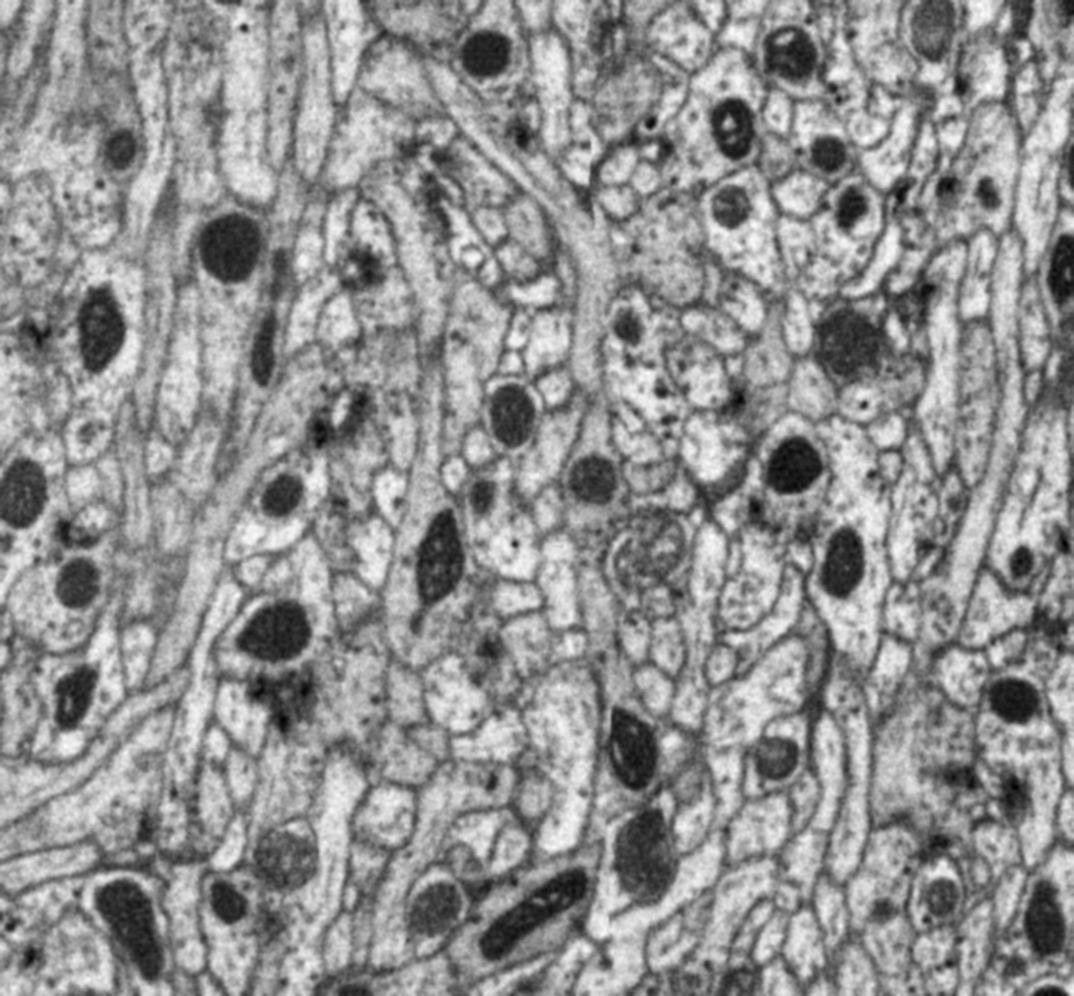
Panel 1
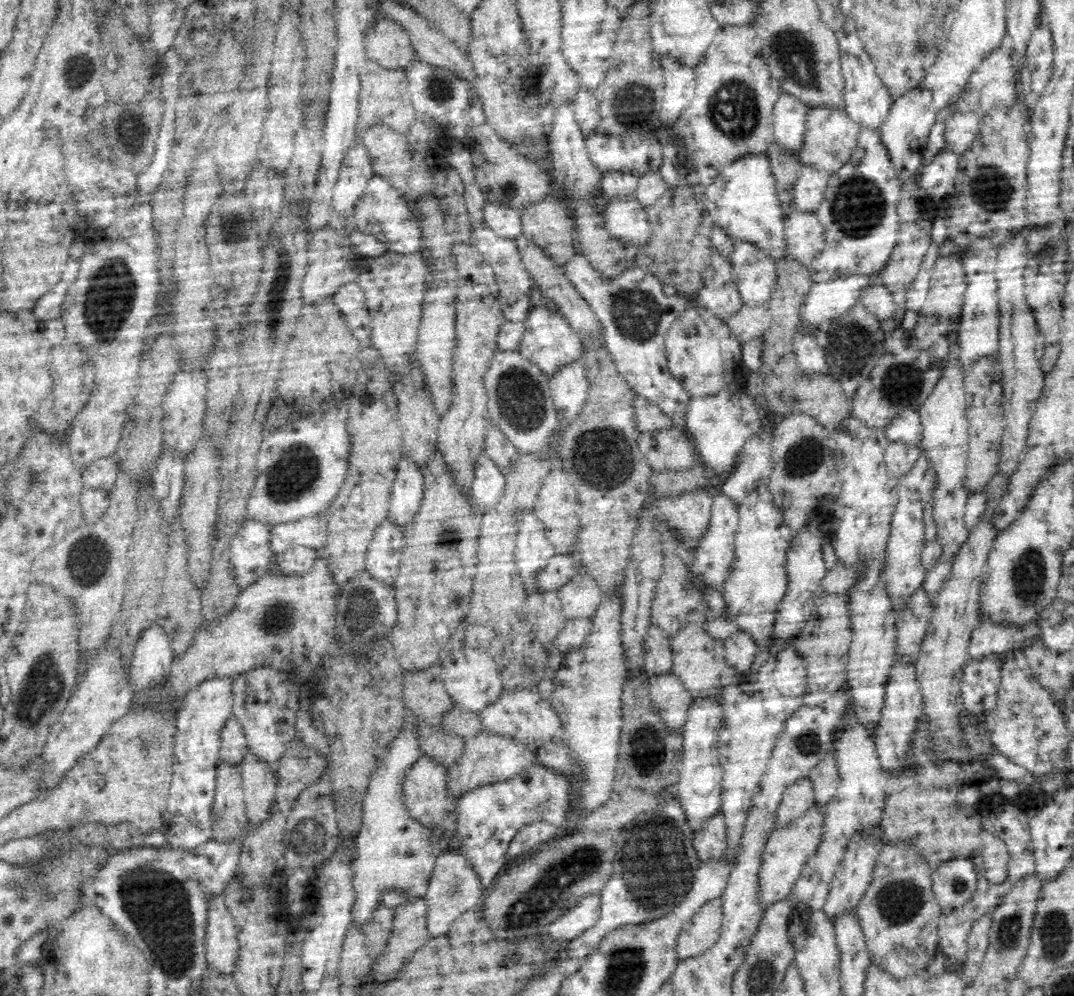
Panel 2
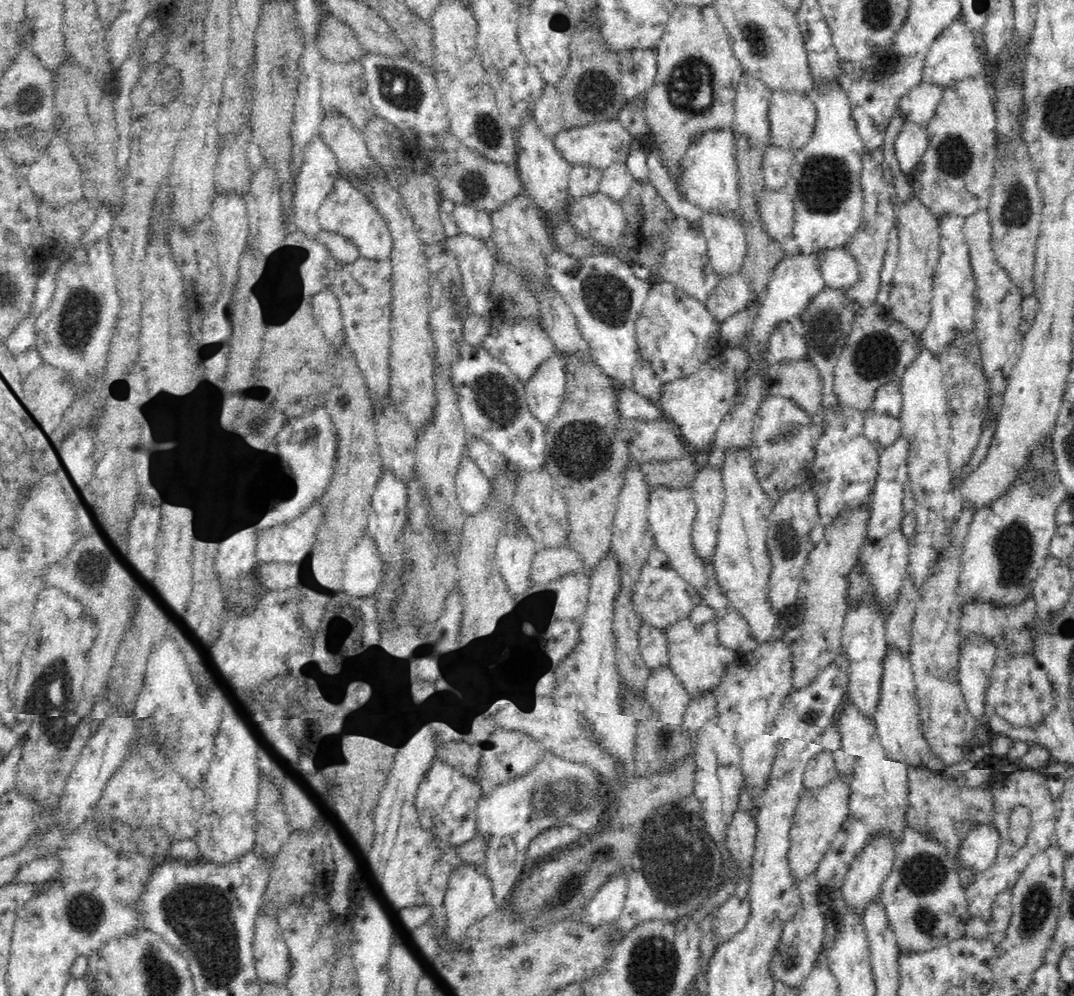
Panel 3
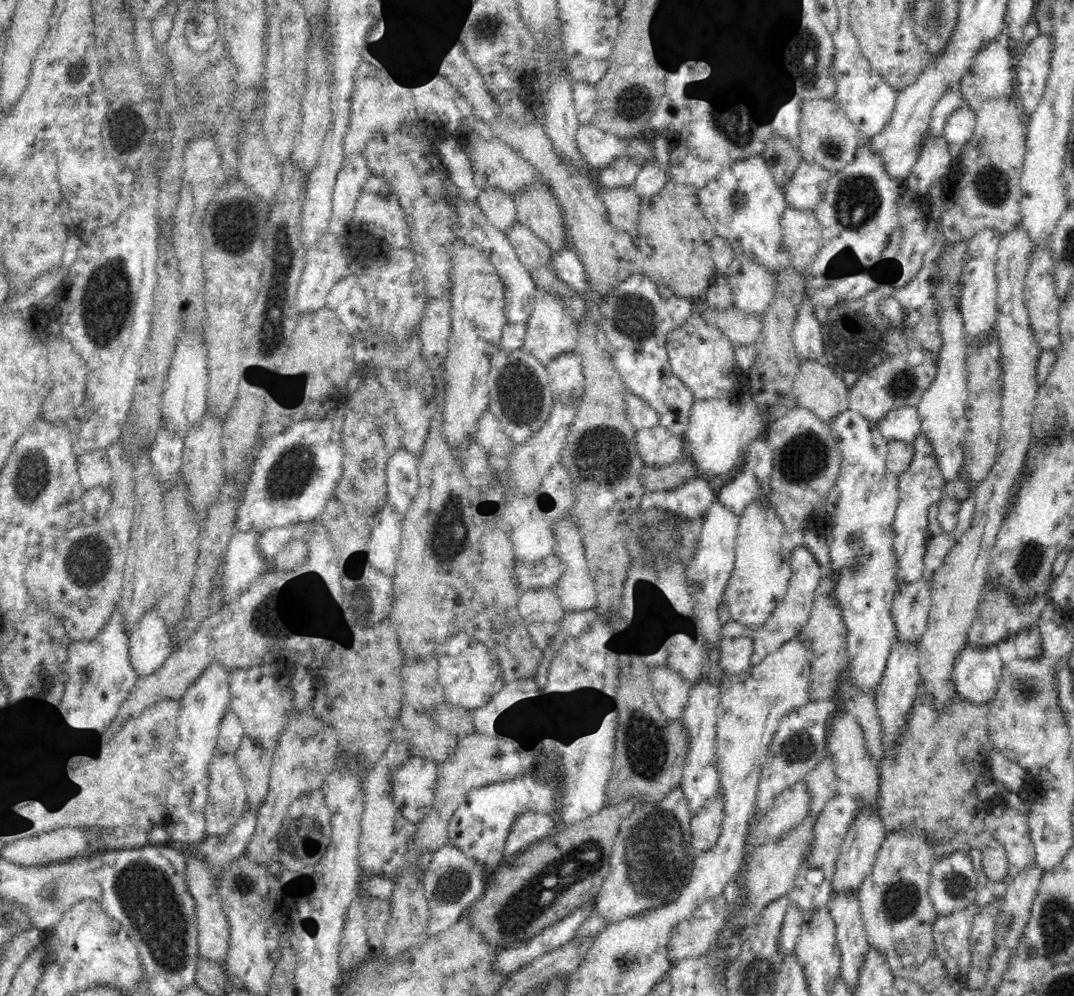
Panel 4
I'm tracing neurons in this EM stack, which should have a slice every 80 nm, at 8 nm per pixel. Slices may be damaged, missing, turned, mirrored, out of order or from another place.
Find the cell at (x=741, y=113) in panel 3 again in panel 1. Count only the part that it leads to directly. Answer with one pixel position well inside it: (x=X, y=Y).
(x=777, y=115)

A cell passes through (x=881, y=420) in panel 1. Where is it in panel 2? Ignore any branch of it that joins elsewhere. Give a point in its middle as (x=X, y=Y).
(x=906, y=428)

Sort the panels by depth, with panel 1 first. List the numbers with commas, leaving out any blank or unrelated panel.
1, 4, 2, 3

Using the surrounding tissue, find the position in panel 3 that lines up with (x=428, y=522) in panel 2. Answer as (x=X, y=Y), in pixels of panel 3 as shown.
(x=407, y=524)

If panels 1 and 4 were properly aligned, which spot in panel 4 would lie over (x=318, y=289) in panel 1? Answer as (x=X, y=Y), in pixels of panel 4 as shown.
(x=323, y=265)

